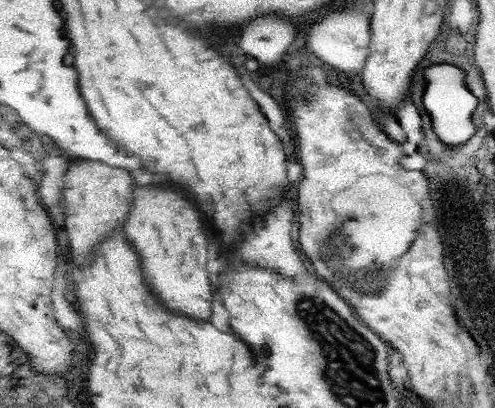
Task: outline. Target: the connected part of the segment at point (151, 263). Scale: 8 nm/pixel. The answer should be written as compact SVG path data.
M136 186L132 206L124 222L128 242L140 254L144 282L172 312L194 320L210 318L212 290L206 278L206 236L200 212L174 188Z

